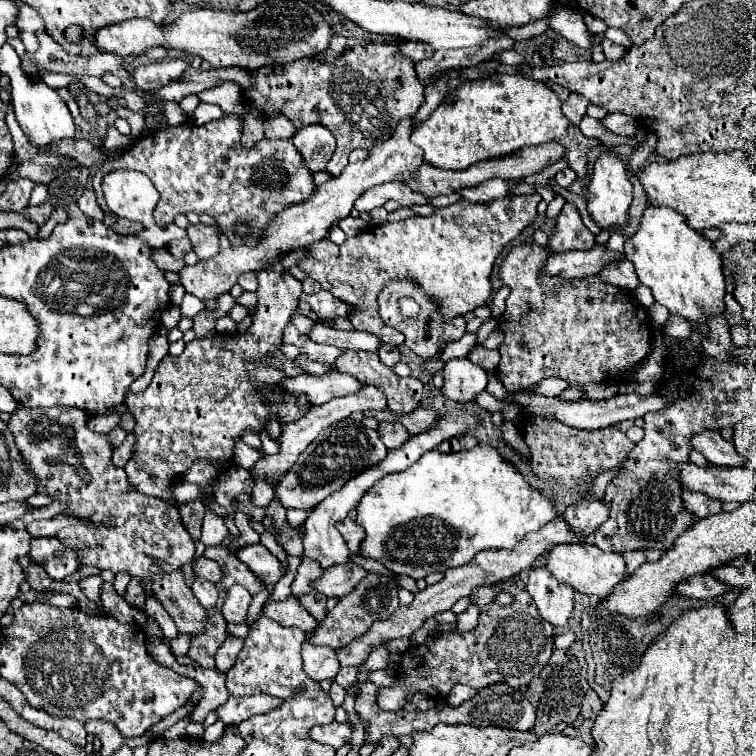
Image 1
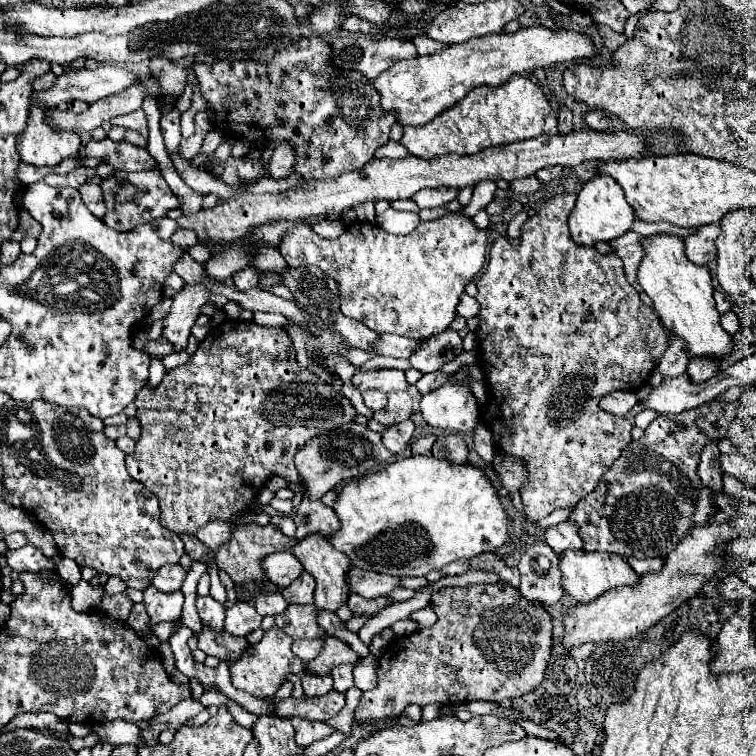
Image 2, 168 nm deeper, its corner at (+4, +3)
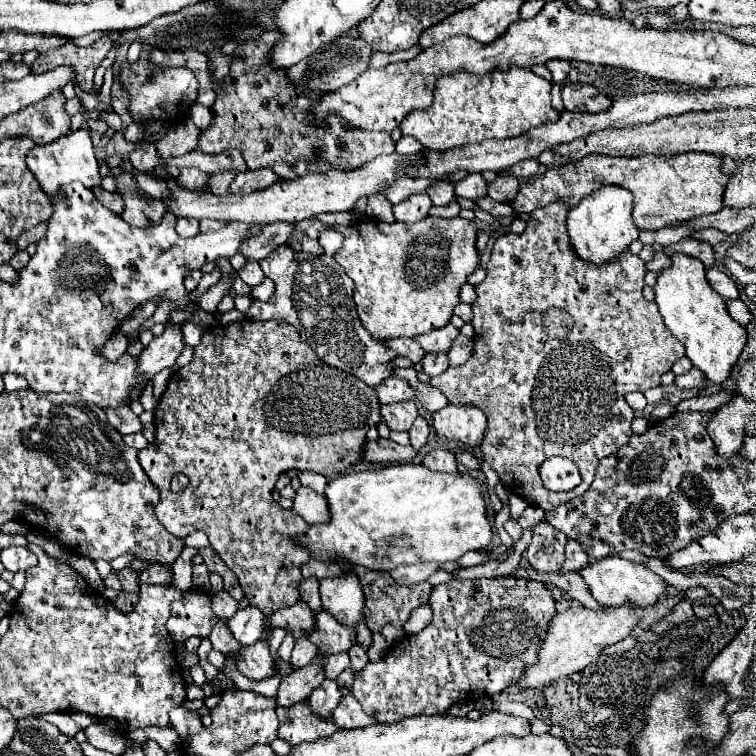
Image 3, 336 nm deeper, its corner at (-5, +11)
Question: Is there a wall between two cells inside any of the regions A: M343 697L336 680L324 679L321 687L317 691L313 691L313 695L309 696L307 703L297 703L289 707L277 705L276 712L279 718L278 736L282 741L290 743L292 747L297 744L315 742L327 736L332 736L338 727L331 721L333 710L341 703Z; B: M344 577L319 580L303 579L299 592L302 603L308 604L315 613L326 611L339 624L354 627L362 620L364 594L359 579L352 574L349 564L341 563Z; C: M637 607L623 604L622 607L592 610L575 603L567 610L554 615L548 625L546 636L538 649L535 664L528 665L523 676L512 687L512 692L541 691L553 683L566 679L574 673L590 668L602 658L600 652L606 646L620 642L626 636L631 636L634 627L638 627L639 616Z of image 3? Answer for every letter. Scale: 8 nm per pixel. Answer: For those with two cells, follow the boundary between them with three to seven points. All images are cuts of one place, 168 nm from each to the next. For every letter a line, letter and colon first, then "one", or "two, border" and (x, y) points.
A: two, border (307, 703), (306, 705), (310, 712), (316, 717), (330, 719)
B: two, border (319, 581), (318, 594), (323, 610)
C: one

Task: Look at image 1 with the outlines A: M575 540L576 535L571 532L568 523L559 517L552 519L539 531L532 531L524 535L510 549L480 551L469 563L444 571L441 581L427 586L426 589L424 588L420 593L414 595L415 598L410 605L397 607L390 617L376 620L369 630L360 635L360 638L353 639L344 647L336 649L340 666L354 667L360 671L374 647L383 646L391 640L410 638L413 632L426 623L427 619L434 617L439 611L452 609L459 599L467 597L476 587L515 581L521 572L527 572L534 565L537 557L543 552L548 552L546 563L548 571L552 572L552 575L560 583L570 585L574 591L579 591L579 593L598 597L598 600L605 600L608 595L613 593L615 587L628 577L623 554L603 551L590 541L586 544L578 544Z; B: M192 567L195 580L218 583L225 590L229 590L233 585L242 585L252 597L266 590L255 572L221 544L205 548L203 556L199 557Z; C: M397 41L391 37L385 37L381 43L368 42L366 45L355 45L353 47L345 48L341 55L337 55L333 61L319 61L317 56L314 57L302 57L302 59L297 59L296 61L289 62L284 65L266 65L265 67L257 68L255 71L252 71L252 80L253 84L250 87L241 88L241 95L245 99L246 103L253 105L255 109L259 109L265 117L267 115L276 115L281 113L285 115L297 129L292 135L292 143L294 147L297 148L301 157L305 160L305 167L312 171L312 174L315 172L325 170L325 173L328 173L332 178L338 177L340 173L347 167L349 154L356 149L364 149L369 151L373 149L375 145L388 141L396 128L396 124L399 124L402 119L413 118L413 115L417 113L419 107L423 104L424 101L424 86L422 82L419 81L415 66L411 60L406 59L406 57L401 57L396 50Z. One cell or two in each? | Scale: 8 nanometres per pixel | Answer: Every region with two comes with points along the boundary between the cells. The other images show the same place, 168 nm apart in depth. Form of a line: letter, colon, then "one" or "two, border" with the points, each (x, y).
A: two, border (574, 541), (555, 544), (547, 551)
B: two, border (202, 556), (212, 558), (223, 570), (221, 584)
C: two, border (297, 129), (306, 124), (317, 123), (322, 124), (332, 134), (335, 146), (324, 169)

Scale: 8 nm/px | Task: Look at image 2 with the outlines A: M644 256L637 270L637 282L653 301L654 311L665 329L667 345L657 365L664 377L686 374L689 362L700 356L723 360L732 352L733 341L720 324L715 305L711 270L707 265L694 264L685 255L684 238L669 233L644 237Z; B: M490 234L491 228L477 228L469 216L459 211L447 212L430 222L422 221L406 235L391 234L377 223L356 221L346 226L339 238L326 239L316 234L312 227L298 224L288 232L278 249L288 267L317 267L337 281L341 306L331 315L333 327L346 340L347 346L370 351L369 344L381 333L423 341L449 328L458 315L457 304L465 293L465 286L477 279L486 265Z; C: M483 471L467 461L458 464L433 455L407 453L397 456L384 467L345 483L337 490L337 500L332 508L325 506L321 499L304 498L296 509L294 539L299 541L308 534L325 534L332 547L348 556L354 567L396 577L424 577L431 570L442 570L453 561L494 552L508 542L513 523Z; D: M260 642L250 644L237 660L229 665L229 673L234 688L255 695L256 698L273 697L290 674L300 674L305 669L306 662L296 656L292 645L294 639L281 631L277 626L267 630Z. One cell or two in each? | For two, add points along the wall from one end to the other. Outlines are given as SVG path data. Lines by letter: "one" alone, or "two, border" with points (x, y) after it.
A: two, border (664, 327), (669, 328), (685, 343), (685, 350), (691, 359)
B: two, border (339, 311), (348, 317), (360, 321), (378, 334)
C: two, border (333, 507), (336, 516), (340, 520), (340, 527), (329, 537)
D: one

